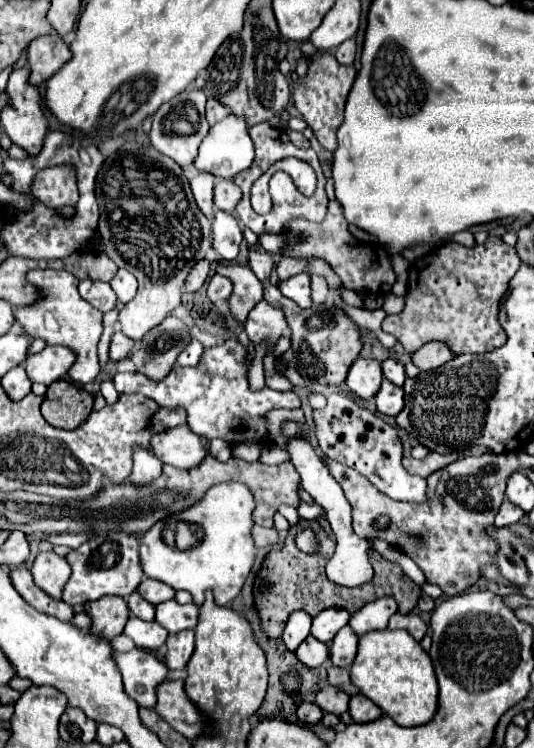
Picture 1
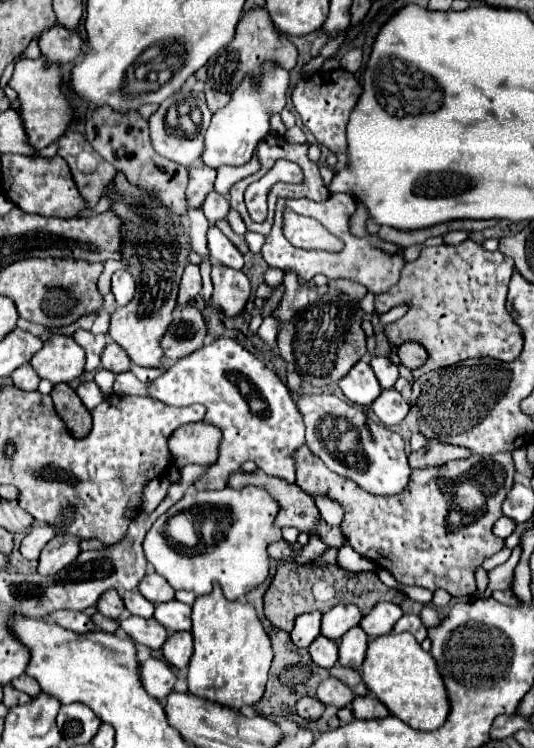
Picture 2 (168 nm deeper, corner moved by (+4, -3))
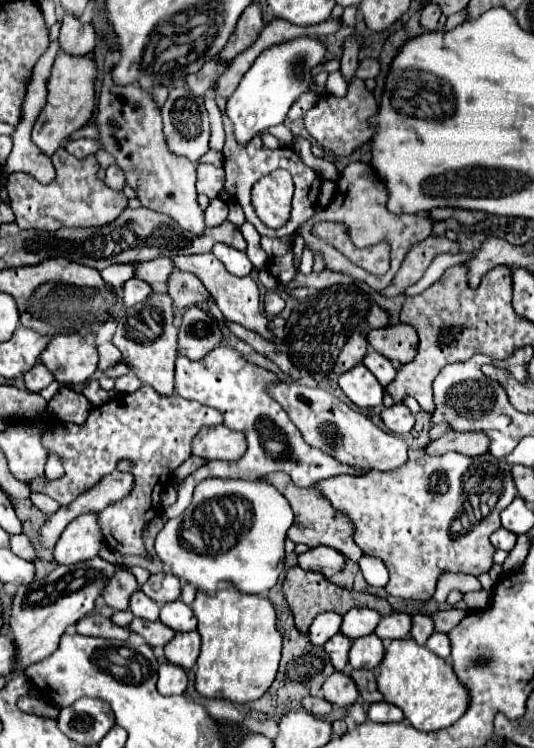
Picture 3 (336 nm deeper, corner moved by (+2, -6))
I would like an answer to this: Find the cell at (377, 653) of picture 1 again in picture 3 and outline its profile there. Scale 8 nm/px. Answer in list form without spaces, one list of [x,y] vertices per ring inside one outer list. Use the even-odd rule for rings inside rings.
[[[396,639],[386,647],[376,679],[380,693],[388,701],[372,703],[368,707],[368,719],[376,723],[400,723],[406,717],[418,731],[438,731],[462,717],[470,703],[470,693],[458,681],[452,665],[412,639]]]

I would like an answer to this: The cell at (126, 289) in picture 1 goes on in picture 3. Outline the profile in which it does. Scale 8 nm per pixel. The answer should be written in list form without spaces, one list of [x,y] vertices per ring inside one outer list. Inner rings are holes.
[[[130,279],[124,283],[124,305],[132,307],[146,301],[152,295],[152,287],[142,279]]]

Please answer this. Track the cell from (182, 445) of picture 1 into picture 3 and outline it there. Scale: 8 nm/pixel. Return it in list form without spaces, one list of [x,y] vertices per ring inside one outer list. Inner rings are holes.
[[[226,425],[202,427],[194,437],[192,455],[206,459],[226,459],[236,461],[246,453],[246,437],[242,431],[230,431]]]

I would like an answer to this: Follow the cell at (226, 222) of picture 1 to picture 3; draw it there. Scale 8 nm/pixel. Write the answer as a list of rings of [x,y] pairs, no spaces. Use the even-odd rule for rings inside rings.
[[[216,243],[212,253],[216,255],[218,261],[222,261],[226,265],[226,269],[236,275],[236,277],[246,277],[250,275],[252,271],[252,263],[248,259],[248,255],[244,251],[238,251],[234,247],[228,247],[228,245],[222,245],[222,243]]]

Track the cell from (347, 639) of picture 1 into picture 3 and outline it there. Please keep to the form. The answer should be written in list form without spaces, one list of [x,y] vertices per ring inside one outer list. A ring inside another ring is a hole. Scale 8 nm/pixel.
[[[374,633],[366,637],[358,637],[352,641],[350,649],[350,665],[354,669],[374,669],[382,661],[384,645]]]

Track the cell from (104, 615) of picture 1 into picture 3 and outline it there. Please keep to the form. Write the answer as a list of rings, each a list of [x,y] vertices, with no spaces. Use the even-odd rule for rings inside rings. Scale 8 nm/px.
[[[116,565],[116,567],[118,567],[118,571],[102,589],[102,597],[108,607],[112,607],[116,611],[124,611],[124,609],[128,609],[130,595],[134,591],[138,591],[138,581],[134,579],[134,575],[130,573],[130,569],[126,565]]]

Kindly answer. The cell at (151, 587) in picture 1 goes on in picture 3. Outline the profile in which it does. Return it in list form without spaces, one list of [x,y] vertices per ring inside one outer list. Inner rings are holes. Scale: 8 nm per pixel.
[[[158,573],[142,585],[142,591],[158,605],[164,605],[168,601],[180,599],[180,581],[170,573]]]

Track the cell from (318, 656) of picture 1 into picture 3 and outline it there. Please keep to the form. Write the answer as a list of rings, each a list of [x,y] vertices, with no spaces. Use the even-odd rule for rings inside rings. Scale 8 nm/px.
[[[342,633],[334,635],[334,637],[324,645],[326,653],[328,653],[330,659],[332,659],[332,665],[334,665],[338,671],[342,671],[342,669],[346,667],[346,663],[348,663],[350,645],[352,645],[352,641],[346,639],[346,635],[342,635]]]

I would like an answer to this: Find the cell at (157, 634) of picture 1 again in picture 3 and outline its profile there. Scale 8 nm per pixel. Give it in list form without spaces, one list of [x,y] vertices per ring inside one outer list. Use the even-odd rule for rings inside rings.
[[[134,617],[134,621],[130,623],[130,629],[138,635],[144,637],[144,641],[148,645],[166,645],[172,637],[174,637],[174,631],[170,627],[166,627],[164,623],[160,621],[146,621],[146,619],[138,619]]]

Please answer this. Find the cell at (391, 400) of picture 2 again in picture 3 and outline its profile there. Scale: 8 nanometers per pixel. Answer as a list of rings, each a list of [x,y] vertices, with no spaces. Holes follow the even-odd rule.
[[[392,405],[392,407],[384,409],[382,421],[396,435],[408,433],[414,427],[414,415],[410,413],[410,409],[406,405]]]

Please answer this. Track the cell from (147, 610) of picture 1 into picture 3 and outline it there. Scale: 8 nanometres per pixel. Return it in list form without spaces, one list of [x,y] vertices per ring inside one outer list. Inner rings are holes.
[[[136,591],[130,597],[130,611],[136,617],[142,617],[142,619],[158,619],[158,617],[152,617],[152,615],[160,613],[160,605],[156,601],[152,601],[150,597],[146,597],[142,591]]]

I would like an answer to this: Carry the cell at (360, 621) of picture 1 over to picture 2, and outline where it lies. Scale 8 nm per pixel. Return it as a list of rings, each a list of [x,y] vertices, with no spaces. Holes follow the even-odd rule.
[[[380,602],[376,604],[376,608],[372,608],[370,614],[362,616],[360,620],[360,628],[370,636],[370,638],[376,638],[376,636],[382,636],[382,634],[388,634],[394,626],[394,622],[402,616],[402,608],[396,606],[396,604],[390,604],[390,602]]]

